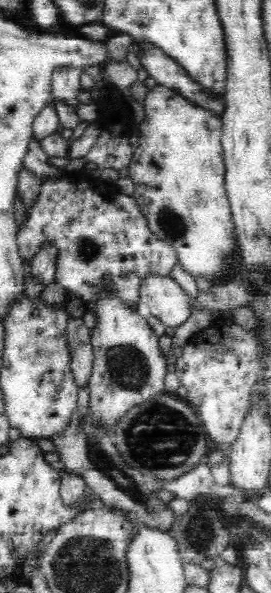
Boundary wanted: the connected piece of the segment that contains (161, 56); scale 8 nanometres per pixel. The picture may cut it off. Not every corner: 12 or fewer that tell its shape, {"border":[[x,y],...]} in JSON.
{"border":[[133,41],[143,69],[174,89],[221,115],[224,98],[203,95],[184,68],[160,46]]}

